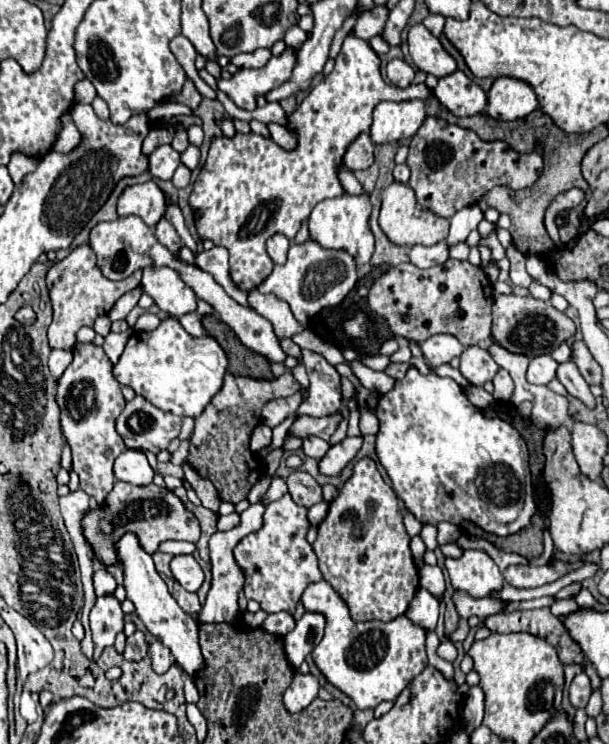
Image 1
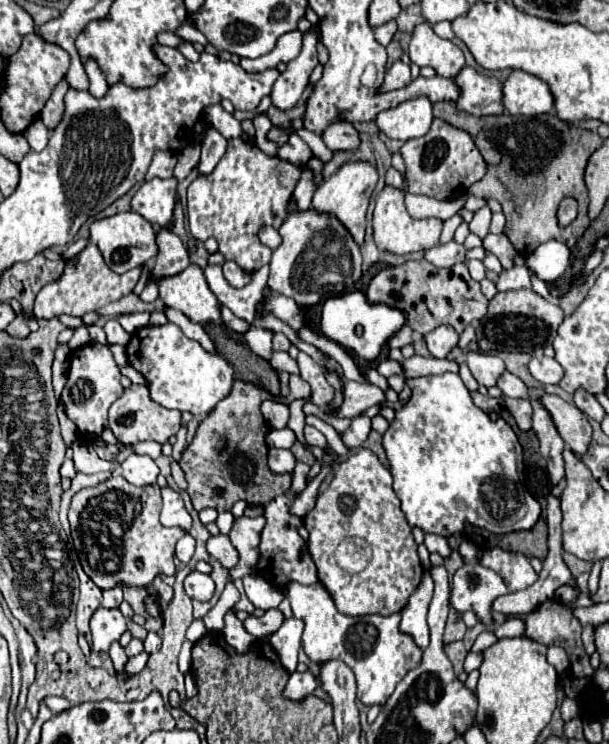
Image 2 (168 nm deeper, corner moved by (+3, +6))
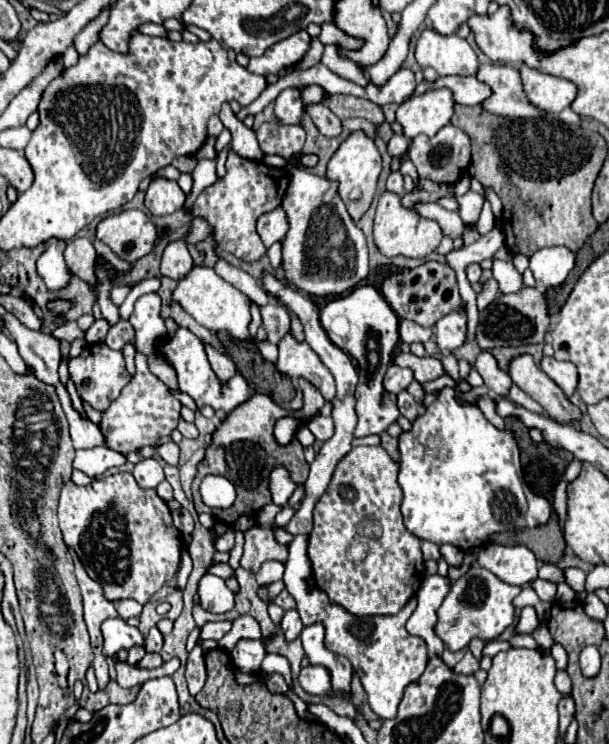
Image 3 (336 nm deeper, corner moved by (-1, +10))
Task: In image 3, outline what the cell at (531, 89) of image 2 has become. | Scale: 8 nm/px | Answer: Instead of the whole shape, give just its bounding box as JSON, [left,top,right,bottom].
[520,63,576,113]

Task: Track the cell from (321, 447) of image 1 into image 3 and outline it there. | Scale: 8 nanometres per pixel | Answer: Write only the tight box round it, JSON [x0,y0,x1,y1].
[308,417,334,441]

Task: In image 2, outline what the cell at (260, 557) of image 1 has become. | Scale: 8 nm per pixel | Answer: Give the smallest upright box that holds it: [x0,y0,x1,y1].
[256,495,318,591]

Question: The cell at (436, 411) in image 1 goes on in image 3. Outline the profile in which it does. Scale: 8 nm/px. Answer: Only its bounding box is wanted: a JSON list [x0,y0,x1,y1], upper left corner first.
[400,387,526,549]

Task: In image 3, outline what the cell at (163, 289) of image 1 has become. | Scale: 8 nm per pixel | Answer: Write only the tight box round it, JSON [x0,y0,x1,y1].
[174,267,252,341]

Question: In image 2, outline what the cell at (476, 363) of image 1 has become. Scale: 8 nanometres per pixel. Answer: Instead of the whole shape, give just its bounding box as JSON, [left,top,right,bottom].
[466,351,504,387]

